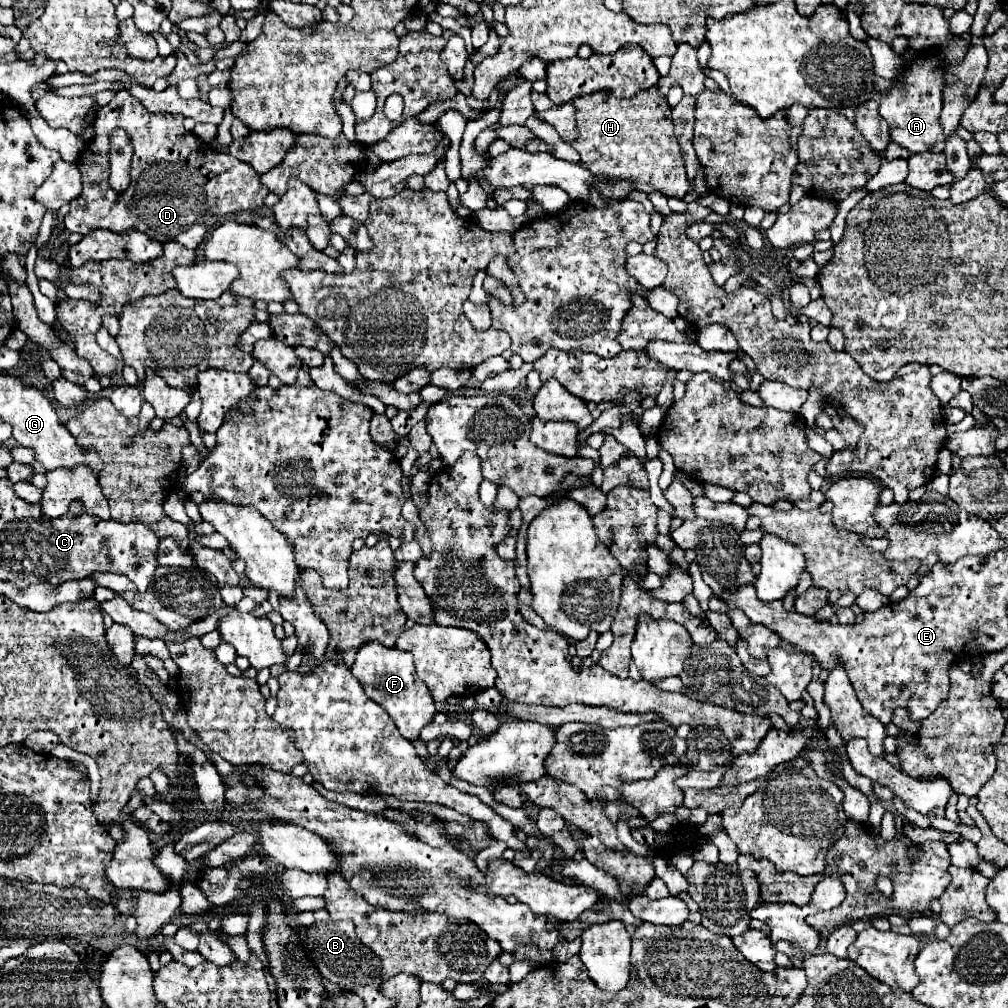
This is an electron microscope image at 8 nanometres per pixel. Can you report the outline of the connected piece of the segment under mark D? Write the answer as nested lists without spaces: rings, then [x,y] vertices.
[[[125,90],[117,92],[115,98],[97,112],[97,116],[99,116],[99,114],[121,114],[121,128],[125,128],[125,130],[129,132],[131,140],[133,140],[135,154],[133,154],[133,162],[131,162],[131,168],[133,168],[133,170],[131,170],[131,184],[129,184],[129,188],[127,188],[125,192],[117,194],[117,192],[109,186],[109,178],[107,178],[107,176],[109,176],[109,154],[107,154],[107,152],[97,152],[97,154],[93,154],[91,150],[83,148],[83,152],[81,152],[79,158],[77,158],[77,166],[79,166],[79,172],[81,172],[81,178],[83,178],[83,190],[81,190],[81,194],[69,204],[69,212],[67,212],[67,216],[63,218],[63,224],[65,224],[65,228],[67,228],[69,232],[87,234],[87,232],[97,230],[97,228],[105,228],[105,230],[113,230],[113,232],[145,230],[145,234],[149,234],[151,238],[157,238],[159,242],[169,242],[169,240],[173,240],[173,242],[179,242],[179,244],[183,244],[183,246],[187,246],[187,248],[195,250],[195,248],[207,238],[207,234],[211,232],[211,228],[217,224],[217,220],[219,220],[221,216],[235,214],[235,212],[239,212],[239,210],[253,210],[253,208],[263,206],[263,200],[265,200],[265,196],[269,194],[269,190],[265,190],[265,186],[261,186],[259,174],[257,174],[249,164],[237,162],[237,158],[233,158],[233,156],[229,156],[229,154],[221,154],[221,152],[217,152],[217,150],[213,152],[211,144],[199,140],[195,134],[189,134],[189,132],[183,128],[183,120],[185,120],[185,118],[181,118],[181,114],[149,114],[149,112],[145,110],[145,106],[143,106],[141,102],[137,102],[137,98],[133,98],[133,96],[131,96],[129,92],[125,92]]]

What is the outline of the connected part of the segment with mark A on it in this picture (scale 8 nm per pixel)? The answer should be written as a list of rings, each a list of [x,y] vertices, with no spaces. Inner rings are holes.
[[[951,38],[949,44],[943,46],[943,52],[935,56],[919,56],[915,62],[907,64],[899,76],[897,88],[893,88],[887,96],[879,100],[879,114],[887,120],[891,140],[899,146],[917,152],[943,152],[943,129],[939,120],[941,114],[941,90],[945,84],[945,70],[949,62],[961,60],[965,56],[965,48],[969,42],[961,38]]]

